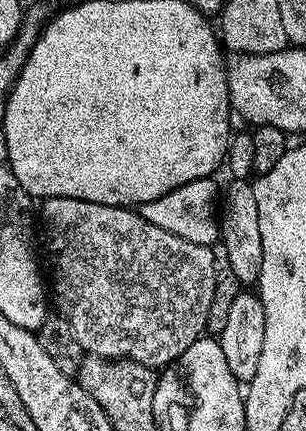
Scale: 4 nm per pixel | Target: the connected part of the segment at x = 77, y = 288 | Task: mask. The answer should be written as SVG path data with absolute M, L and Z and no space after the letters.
M49 197L42 202L43 205L43 233L47 236L47 253L51 256L51 269L55 272L55 297L53 293L53 301L59 304L58 312L63 318L65 318L69 327L72 328L73 335L76 336L77 342L80 343L80 347L83 348L84 354L93 357L107 357L110 361L136 361L142 365L147 365L151 369L159 371L164 367L171 364L172 361L177 360L181 354L183 354L190 345L196 344L199 338L204 336L207 328L207 316L209 315L209 303L213 303L213 283L215 282L215 272L213 271L213 248L209 246L202 246L198 243L191 243L187 239L183 239L180 235L175 235L170 231L165 231L162 227L157 227L154 223L143 218L138 211L131 207L124 207L121 205L102 205L101 203L89 203L88 201L82 201L81 199L69 199L68 197Z

